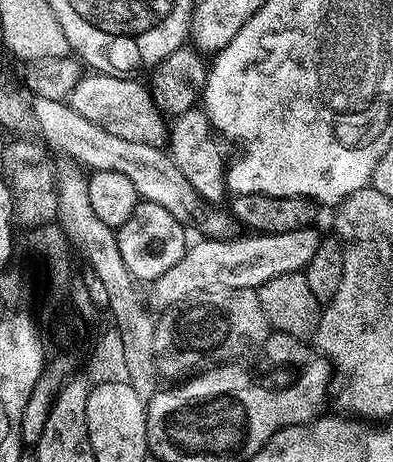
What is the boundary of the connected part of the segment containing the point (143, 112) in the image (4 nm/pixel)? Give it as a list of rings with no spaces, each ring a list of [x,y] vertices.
[[[82,73],[79,84],[69,93],[67,103],[79,116],[91,120],[91,124],[99,124],[114,136],[122,140],[139,140],[139,144],[161,146],[167,138],[167,118],[153,102],[148,85],[140,86],[133,76],[115,74]]]

